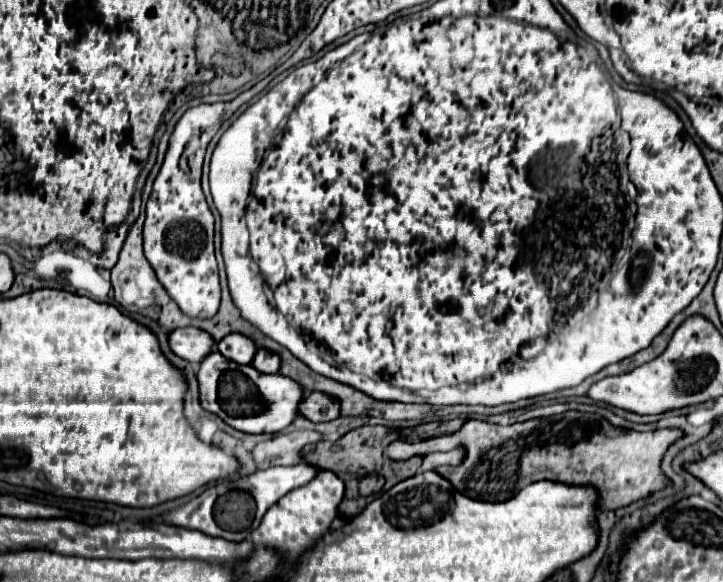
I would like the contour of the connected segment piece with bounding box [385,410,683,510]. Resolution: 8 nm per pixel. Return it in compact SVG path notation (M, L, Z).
M567 410L551 418L515 422L509 426L499 426L485 420L467 420L459 432L449 436L431 438L417 444L397 440L387 446L385 456L391 460L403 460L411 458L413 454L463 448L463 462L453 468L441 466L439 474L451 480L451 484L469 498L503 502L513 498L531 482L559 480L567 484L593 484L601 492L601 510L615 510L671 486L671 480L661 470L661 460L669 446L673 446L679 438L683 438L681 428L635 432L617 428L599 414Z

